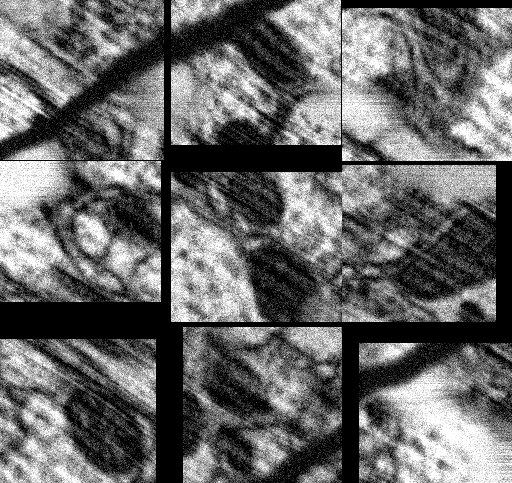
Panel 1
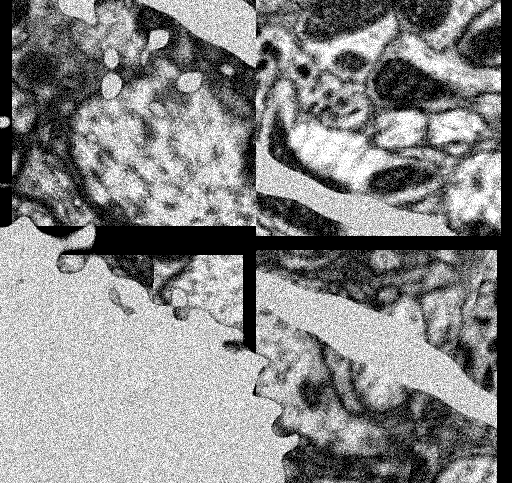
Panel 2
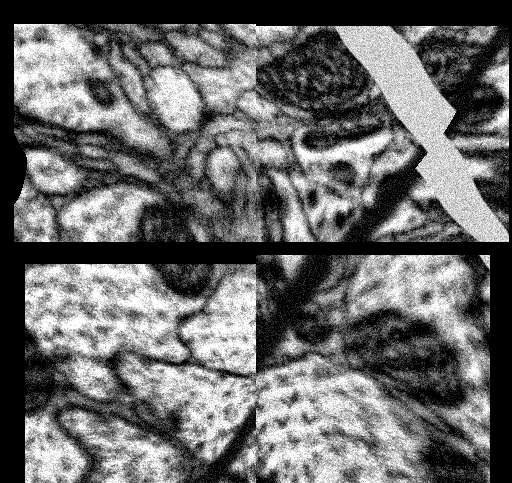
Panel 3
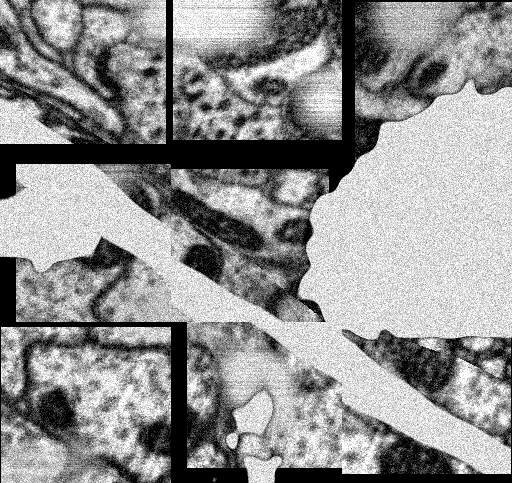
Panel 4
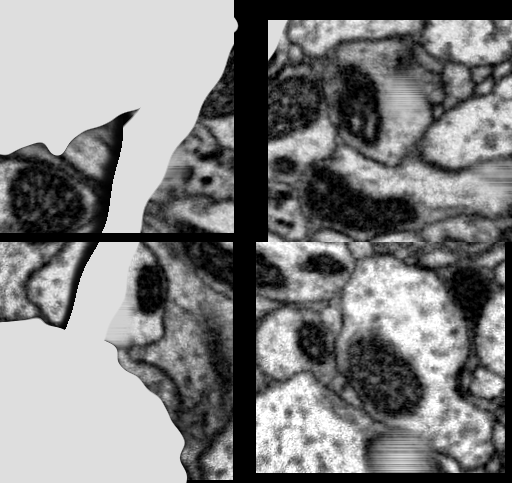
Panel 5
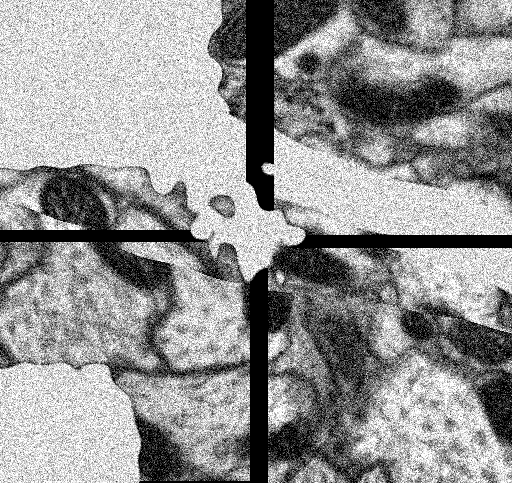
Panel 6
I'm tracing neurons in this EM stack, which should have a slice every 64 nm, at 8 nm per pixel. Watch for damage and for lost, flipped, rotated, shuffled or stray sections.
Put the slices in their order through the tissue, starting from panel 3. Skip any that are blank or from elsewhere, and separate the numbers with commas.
3, 2, 4, 5, 6, 1

